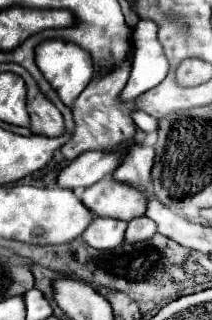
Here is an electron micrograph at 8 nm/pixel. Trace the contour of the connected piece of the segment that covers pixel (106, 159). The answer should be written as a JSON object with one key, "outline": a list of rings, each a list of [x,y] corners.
{"outline":[[[87,151],[81,153],[77,159],[73,159],[61,173],[59,173],[59,187],[65,189],[79,189],[89,187],[103,179],[107,173],[113,173],[117,165],[125,159],[127,151],[121,153],[109,153],[109,151]]]}

